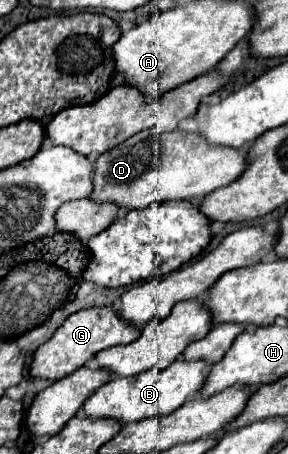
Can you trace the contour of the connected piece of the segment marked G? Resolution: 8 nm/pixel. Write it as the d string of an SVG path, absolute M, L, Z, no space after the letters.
M111 308L79 310L79 312L71 314L55 330L55 334L35 350L33 362L29 366L29 376L45 378L45 380L65 378L67 374L73 374L77 368L81 368L87 360L91 360L91 356L95 356L95 352L111 348L111 346L119 346L119 344L129 344L131 340L135 340L135 336L139 336L139 330L129 324L123 324Z

